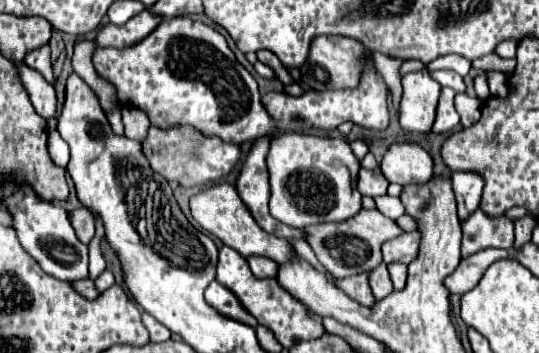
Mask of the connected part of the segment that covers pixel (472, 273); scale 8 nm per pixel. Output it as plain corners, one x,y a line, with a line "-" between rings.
482,249
482,251
474,253
474,255
464,257
464,259
460,261
460,265
456,267
456,271
444,279
446,289
448,289
452,295
454,295
454,293
462,295
462,293
474,289
474,285
478,285
478,281
480,281
480,277
482,277
482,273
484,273
494,261
498,261
498,259
502,259
502,257
508,257
508,255
510,255
510,253
508,253
506,249

